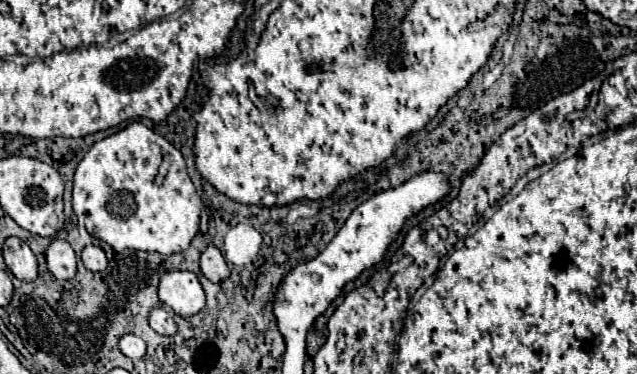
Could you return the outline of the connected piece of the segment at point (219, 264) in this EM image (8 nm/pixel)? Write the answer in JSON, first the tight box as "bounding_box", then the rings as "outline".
{"bounding_box":[201,245,231,283],"outline":[[[209,245],[203,251],[203,255],[201,255],[201,271],[213,283],[221,283],[231,275],[225,257],[221,255],[221,251],[215,245]]]}

